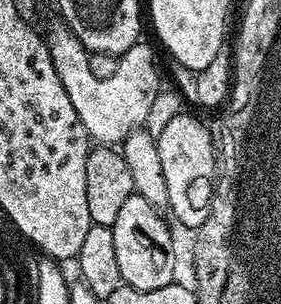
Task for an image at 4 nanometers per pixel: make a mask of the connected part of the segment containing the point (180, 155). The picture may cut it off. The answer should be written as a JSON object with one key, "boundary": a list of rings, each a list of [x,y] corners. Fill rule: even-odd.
{"boundary":[[[180,113],[164,125],[164,129],[156,136],[160,165],[164,169],[164,185],[168,185],[168,211],[171,211],[178,223],[183,227],[199,227],[209,215],[209,203],[214,197],[215,152],[211,128],[194,115]]]}

